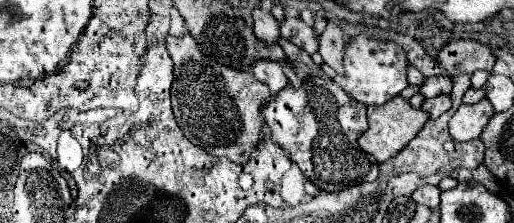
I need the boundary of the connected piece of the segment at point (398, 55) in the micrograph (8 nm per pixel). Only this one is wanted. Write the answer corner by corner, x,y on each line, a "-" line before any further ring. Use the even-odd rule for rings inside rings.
359,33
345,47
343,67
345,67
345,75
343,75
345,93
351,99
361,101
365,105
385,103
387,99
391,99
393,95
399,95
407,87
409,61
403,47
393,41
381,41

